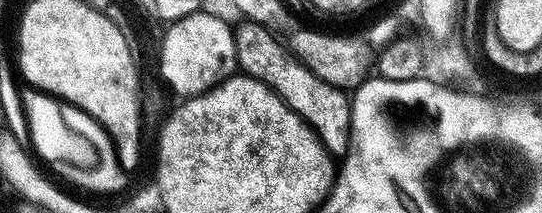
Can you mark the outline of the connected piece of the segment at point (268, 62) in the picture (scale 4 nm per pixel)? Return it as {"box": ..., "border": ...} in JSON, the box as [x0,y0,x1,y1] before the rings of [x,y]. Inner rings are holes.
{"box":[233,19,351,159],"border":[[[246,19],[238,23],[240,25],[236,24],[233,29],[238,68],[246,76],[265,83],[278,97],[283,98],[288,107],[319,136],[319,142],[327,152],[336,159],[342,158],[351,146],[351,103],[348,94],[313,75],[313,71],[300,63],[284,42],[282,45],[270,33],[272,30],[268,26]]]}

